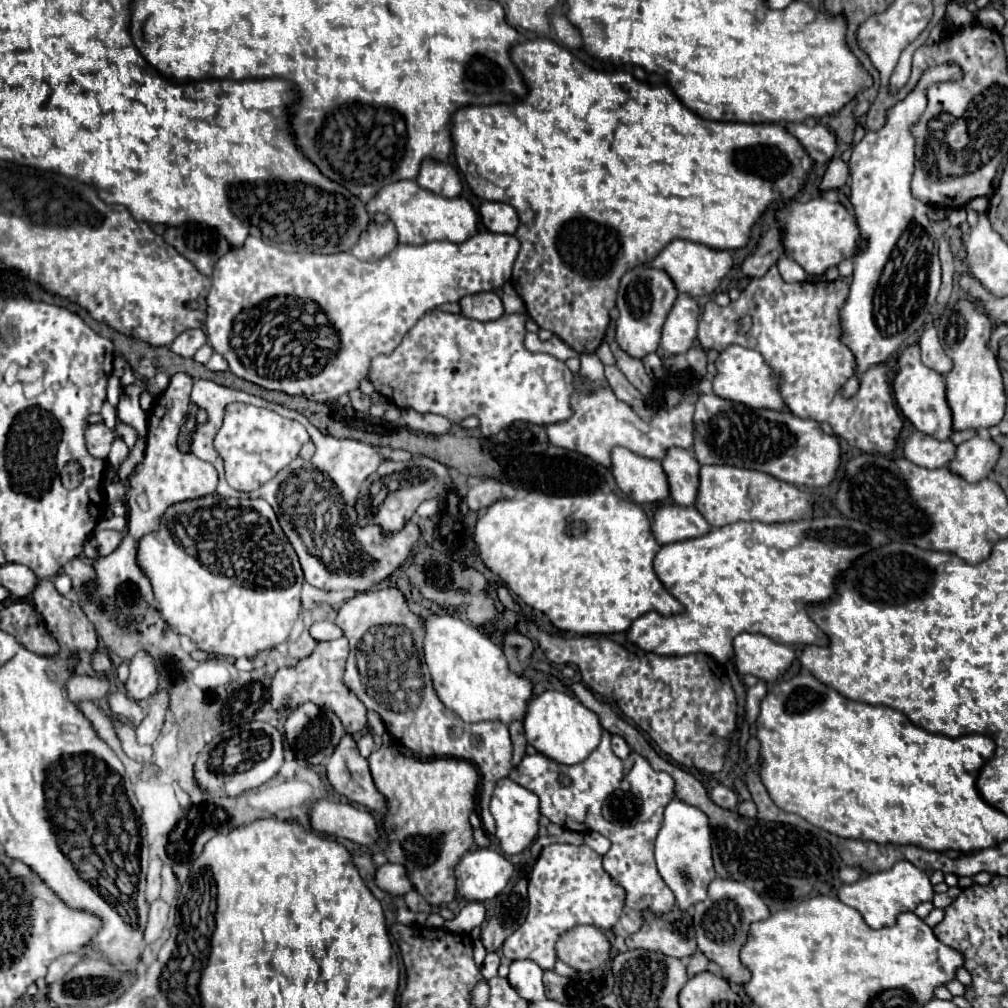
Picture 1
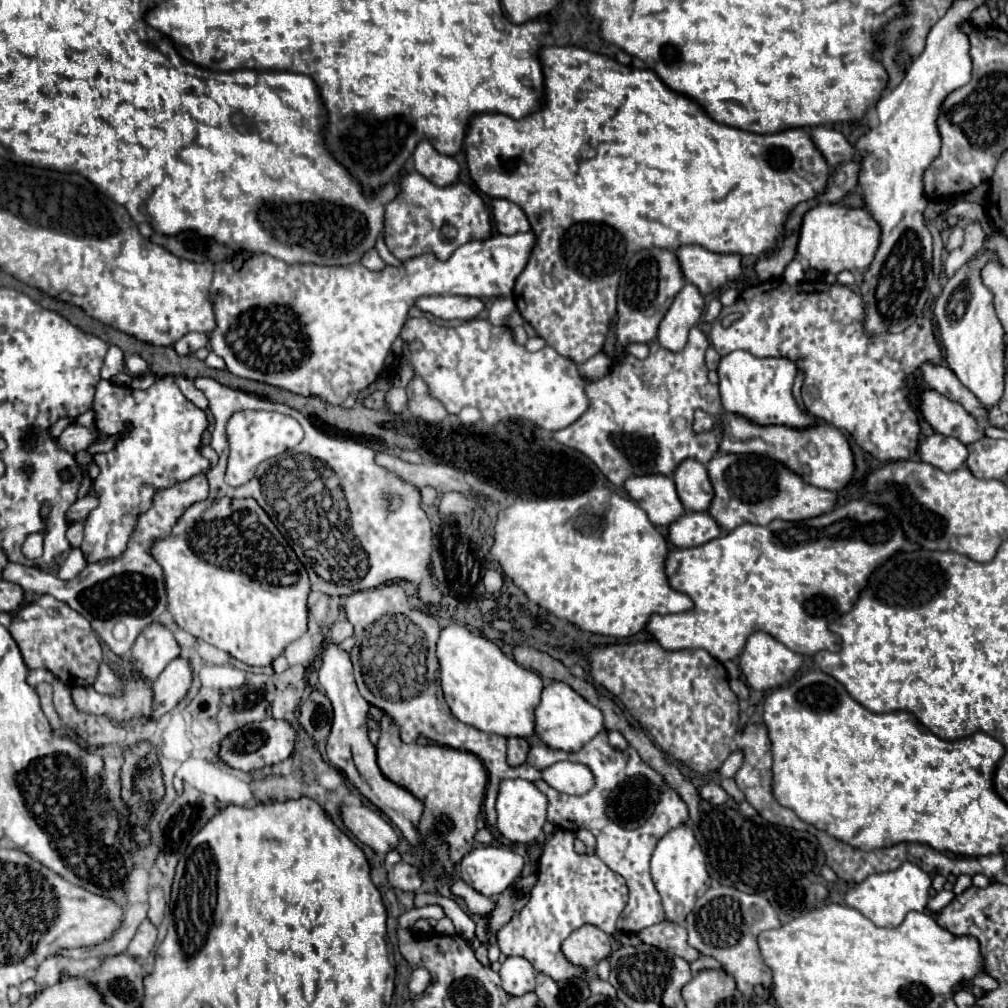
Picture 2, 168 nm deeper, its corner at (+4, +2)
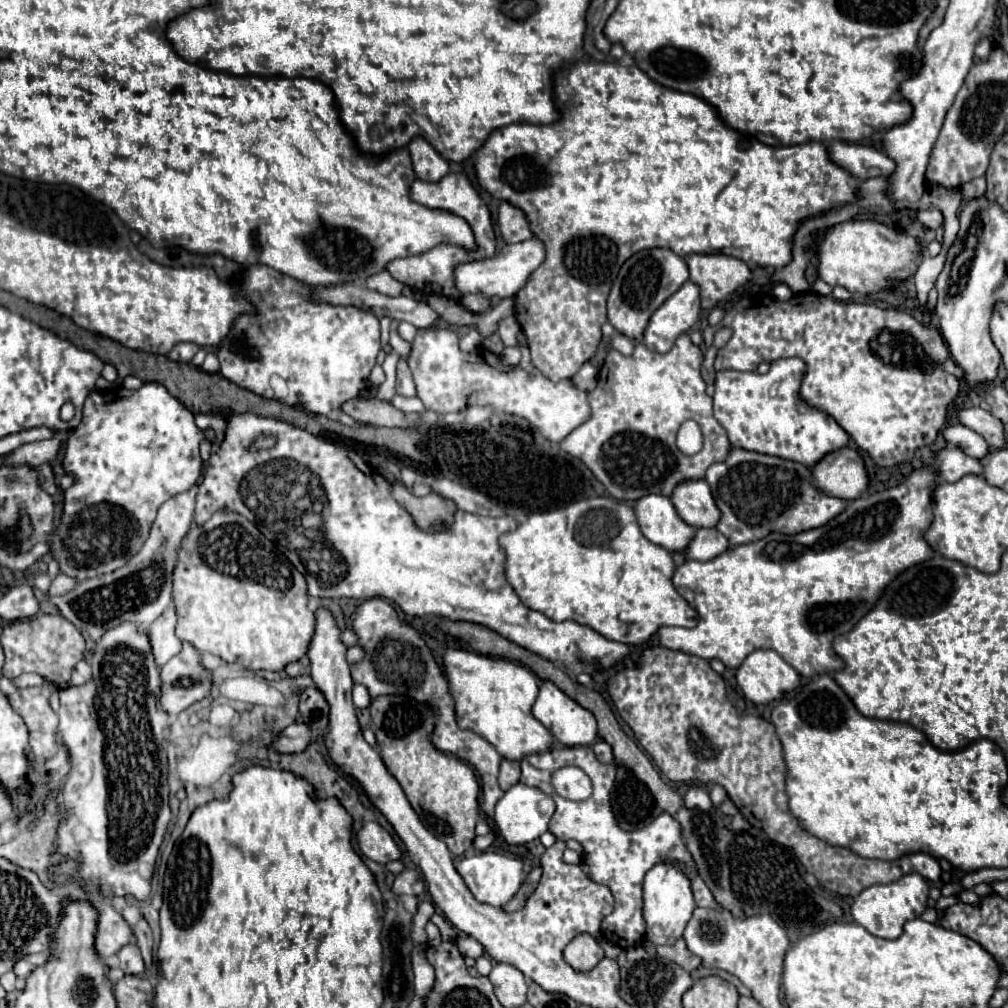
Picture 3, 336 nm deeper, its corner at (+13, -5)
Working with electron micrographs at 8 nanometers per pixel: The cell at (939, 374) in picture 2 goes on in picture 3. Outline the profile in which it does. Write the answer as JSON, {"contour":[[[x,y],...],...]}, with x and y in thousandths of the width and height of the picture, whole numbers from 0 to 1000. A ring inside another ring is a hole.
{"contour":[[[954,402],[954,404],[946,404],[946,410],[948,410],[948,414],[954,422],[958,422],[960,426],[972,430],[982,443],[994,445],[998,441],[994,418],[984,414],[980,408],[972,406],[972,404]]]}

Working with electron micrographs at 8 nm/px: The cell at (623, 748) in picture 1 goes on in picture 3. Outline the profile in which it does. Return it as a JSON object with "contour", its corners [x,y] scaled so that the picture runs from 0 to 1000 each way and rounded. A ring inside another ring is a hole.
{"contour":[[[593,735],[589,737],[589,747],[591,751],[597,755],[597,757],[607,757],[609,755],[609,749],[607,749],[607,741],[601,737],[601,735]]]}

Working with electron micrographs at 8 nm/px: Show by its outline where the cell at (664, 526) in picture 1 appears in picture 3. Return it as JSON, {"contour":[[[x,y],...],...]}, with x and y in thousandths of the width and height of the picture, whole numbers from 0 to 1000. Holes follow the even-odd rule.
{"contour":[[[690,525],[687,537],[679,545],[681,555],[690,555],[690,557],[704,557],[716,547],[722,545],[722,535],[712,527],[712,525]]]}

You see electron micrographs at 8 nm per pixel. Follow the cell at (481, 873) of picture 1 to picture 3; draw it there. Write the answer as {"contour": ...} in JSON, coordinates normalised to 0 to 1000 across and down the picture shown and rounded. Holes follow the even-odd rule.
{"contour":[[[478,844],[468,850],[460,850],[456,856],[452,856],[452,864],[458,868],[470,892],[488,900],[498,900],[500,896],[504,896],[518,878],[518,856],[514,852],[506,852],[488,844]]]}

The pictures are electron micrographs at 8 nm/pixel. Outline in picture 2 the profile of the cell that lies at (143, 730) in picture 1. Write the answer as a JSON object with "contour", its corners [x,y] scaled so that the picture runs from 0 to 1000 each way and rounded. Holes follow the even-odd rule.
{"contour":[[[174,653],[166,659],[160,671],[152,677],[154,683],[154,706],[152,710],[158,712],[170,702],[174,702],[189,683],[191,663],[186,653]]]}

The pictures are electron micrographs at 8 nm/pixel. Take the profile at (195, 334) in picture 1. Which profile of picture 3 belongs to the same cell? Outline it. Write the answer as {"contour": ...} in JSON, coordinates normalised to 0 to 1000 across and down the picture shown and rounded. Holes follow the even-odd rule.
{"contour":[[[177,340],[169,350],[167,350],[167,354],[171,356],[171,358],[188,358],[194,350],[196,350],[196,342],[194,340]]]}

